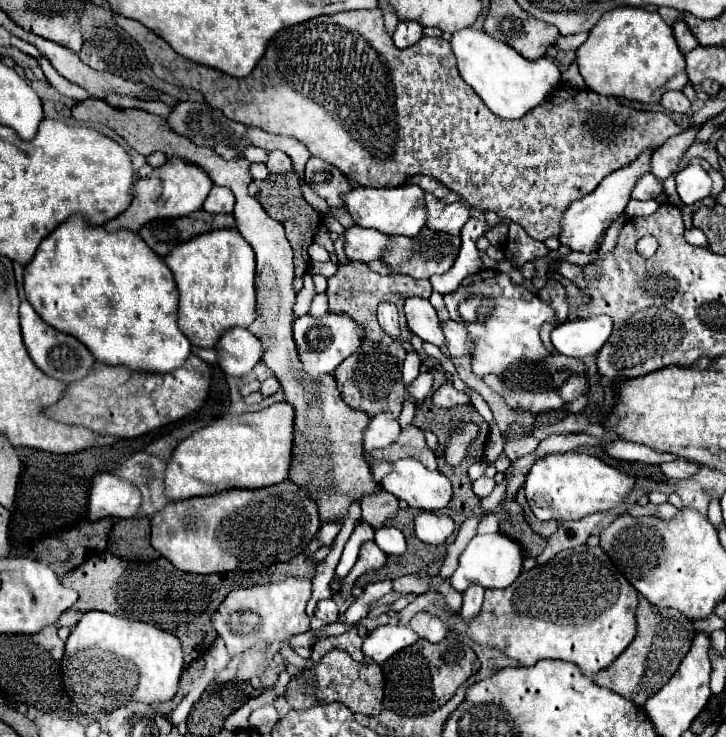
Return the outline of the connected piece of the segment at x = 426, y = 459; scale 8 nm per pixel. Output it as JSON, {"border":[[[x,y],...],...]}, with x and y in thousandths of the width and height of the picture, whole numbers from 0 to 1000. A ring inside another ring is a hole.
{"border":[[[559,578],[551,586],[551,594],[545,597],[545,602],[537,602],[532,608],[521,608],[521,611],[510,611],[504,616],[504,627],[510,632],[523,630],[523,627],[545,627],[551,621],[573,621],[579,624],[587,635],[601,635],[601,619],[598,613],[587,605],[587,594],[584,594],[584,583],[573,581],[573,578]]]}

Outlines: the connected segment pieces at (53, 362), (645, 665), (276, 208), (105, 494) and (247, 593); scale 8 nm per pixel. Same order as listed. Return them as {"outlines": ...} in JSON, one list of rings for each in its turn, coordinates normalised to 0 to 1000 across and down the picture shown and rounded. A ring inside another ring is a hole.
{"outlines":[[[[30,410],[28,412],[28,442],[30,442],[30,456],[33,456],[33,467],[36,467],[36,475],[44,486],[44,491],[61,505],[66,507],[69,513],[77,513],[83,518],[102,518],[102,516],[110,516],[121,507],[121,502],[127,499],[129,494],[129,486],[127,480],[121,478],[121,472],[105,461],[102,456],[96,453],[88,453],[88,450],[80,450],[77,445],[66,442],[50,423],[47,418],[41,415],[41,410]]],[[[879,809],[876,825],[876,847],[879,858],[868,877],[854,887],[837,906],[826,909],[815,917],[824,931],[835,931],[851,939],[860,947],[873,950],[876,958],[884,958],[898,942],[904,942],[934,909],[934,901],[948,887],[953,868],[959,863],[956,844],[939,836],[937,830],[912,830],[909,825],[898,822],[887,809]]],[[[402,231],[397,236],[372,236],[366,244],[347,244],[342,258],[344,258],[344,266],[350,266],[361,277],[361,282],[369,288],[369,293],[375,293],[377,299],[391,304],[394,323],[399,328],[405,345],[406,370],[419,372],[424,366],[427,354],[423,336],[430,331],[433,309],[441,307],[444,293],[438,288],[433,288],[433,282],[419,271],[416,258],[413,258],[410,233]]],[[[132,643],[124,662],[124,687],[121,687],[121,703],[127,708],[135,708],[140,703],[185,703],[193,689],[193,665],[157,643]]],[[[394,784],[388,790],[328,798],[320,801],[309,811],[309,820],[303,820],[303,825],[298,828],[295,852],[311,871],[317,890],[325,890],[347,874],[347,863],[366,871],[380,871],[427,855],[427,839],[421,836],[421,817],[427,814],[427,809],[430,787],[424,784]]]]}

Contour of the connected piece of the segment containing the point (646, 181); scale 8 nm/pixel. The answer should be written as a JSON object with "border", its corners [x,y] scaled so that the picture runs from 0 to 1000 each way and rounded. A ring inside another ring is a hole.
{"border":[[[887,236],[884,242],[879,242],[879,247],[871,255],[868,269],[871,271],[898,271],[912,261],[912,250],[906,242],[901,242],[898,236]]]}

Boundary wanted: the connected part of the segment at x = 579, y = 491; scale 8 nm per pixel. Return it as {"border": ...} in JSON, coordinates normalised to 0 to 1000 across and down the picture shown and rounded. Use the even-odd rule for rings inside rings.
{"border":[[[769,613],[744,621],[725,646],[725,676],[741,706],[799,706],[851,687],[873,662],[873,646],[860,643],[826,621],[799,613]]]}

